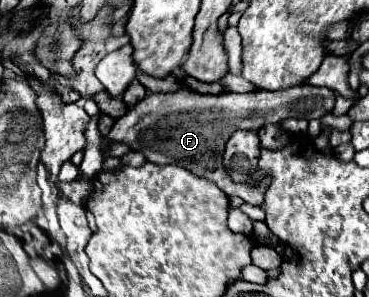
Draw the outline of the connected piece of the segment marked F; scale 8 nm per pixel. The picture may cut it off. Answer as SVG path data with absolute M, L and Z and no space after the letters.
M298 84L286 90L260 90L260 92L222 92L222 94L198 94L190 90L176 90L170 94L148 94L136 106L132 106L122 118L116 120L108 138L114 142L124 142L132 150L142 152L148 162L154 164L174 164L182 166L194 176L214 182L228 196L240 196L244 202L258 206L262 204L262 190L250 188L248 184L236 184L230 180L222 166L222 152L226 140L234 130L258 130L266 124L278 124L284 118L322 118L334 110L336 92L330 88Z

